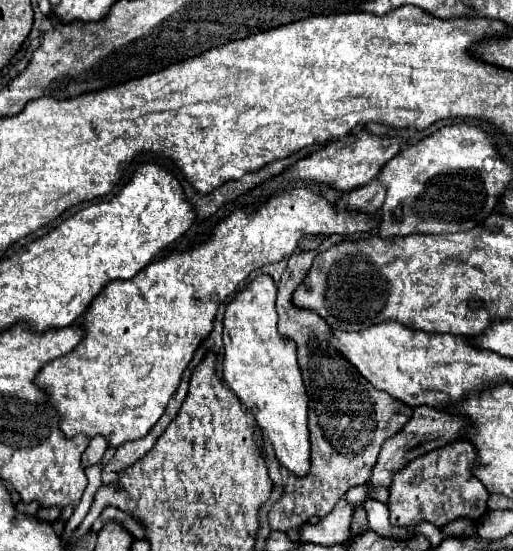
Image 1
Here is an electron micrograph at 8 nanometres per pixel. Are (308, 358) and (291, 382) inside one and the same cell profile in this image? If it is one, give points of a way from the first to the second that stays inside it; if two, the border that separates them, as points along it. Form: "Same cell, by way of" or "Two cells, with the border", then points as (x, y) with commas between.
Two cells, with the border (277, 314), (279, 334), (286, 341), (293, 341), (296, 344), (297, 360), (301, 369), (303, 384), (309, 397), (308, 429), (310, 434)

